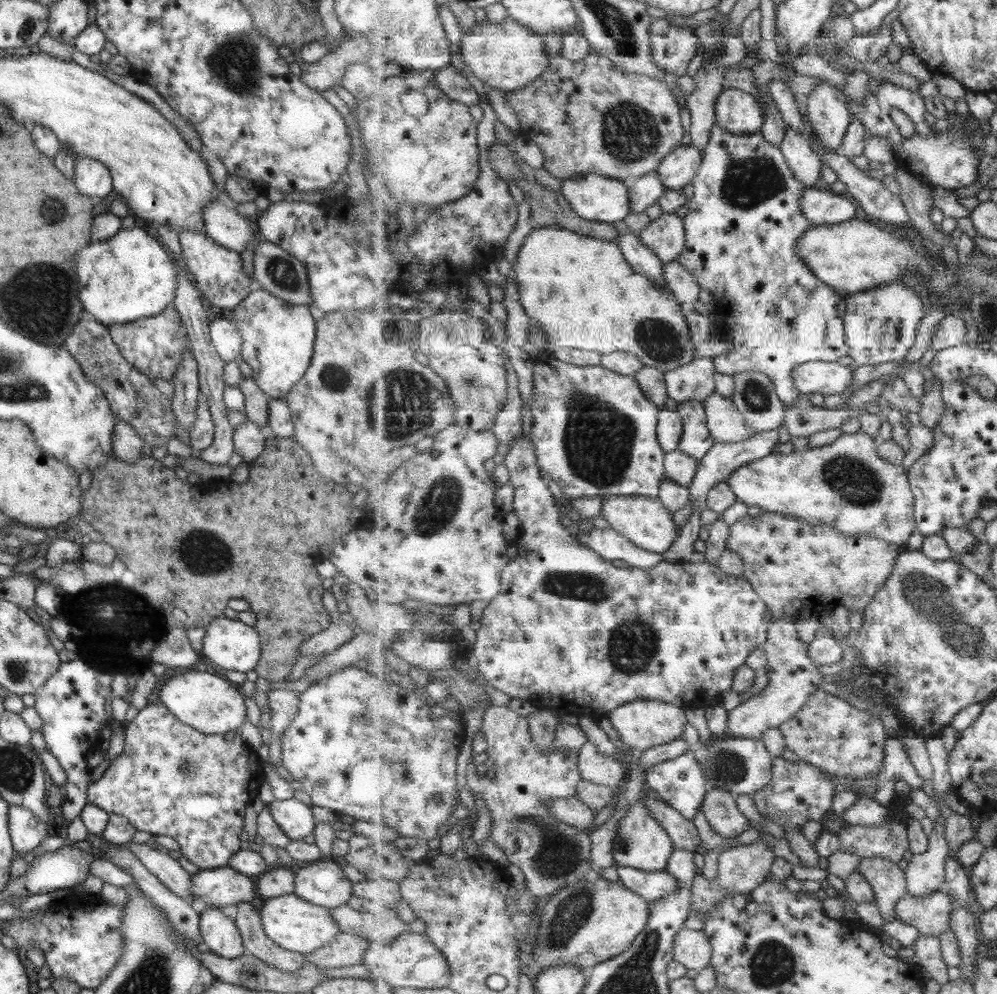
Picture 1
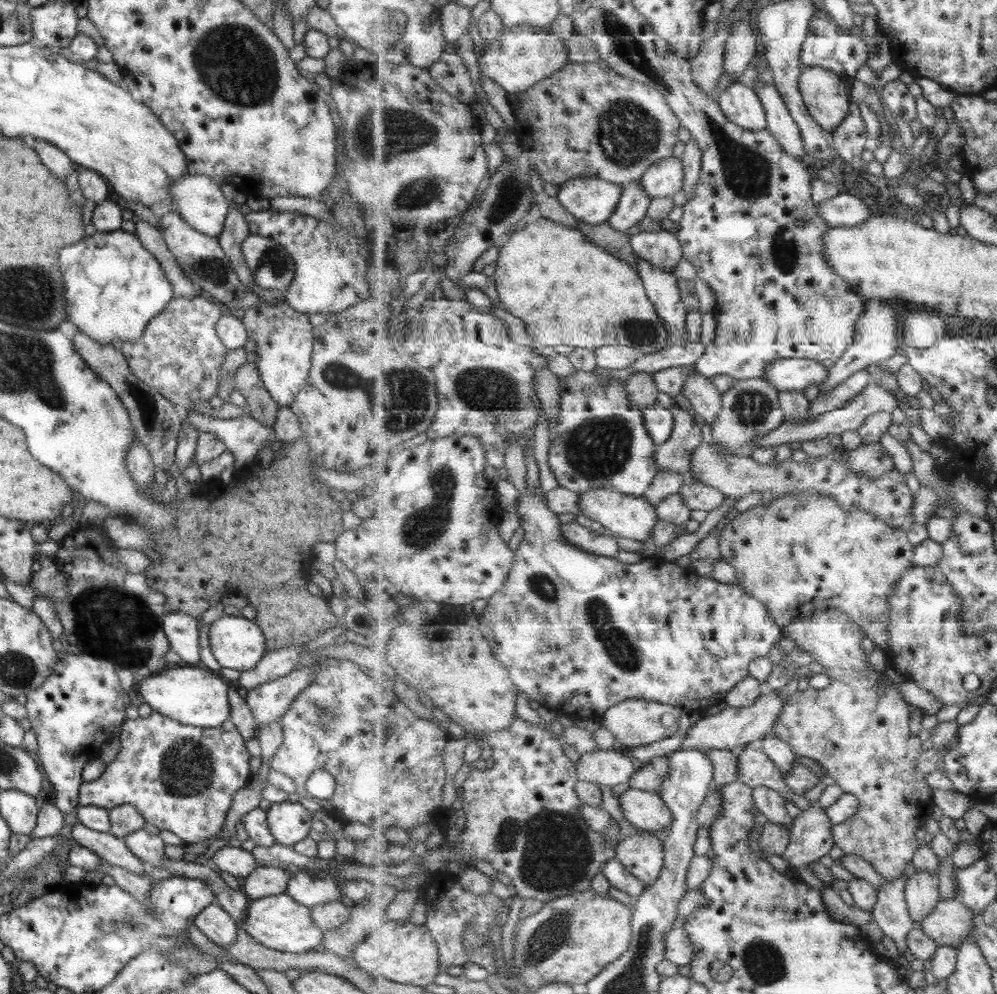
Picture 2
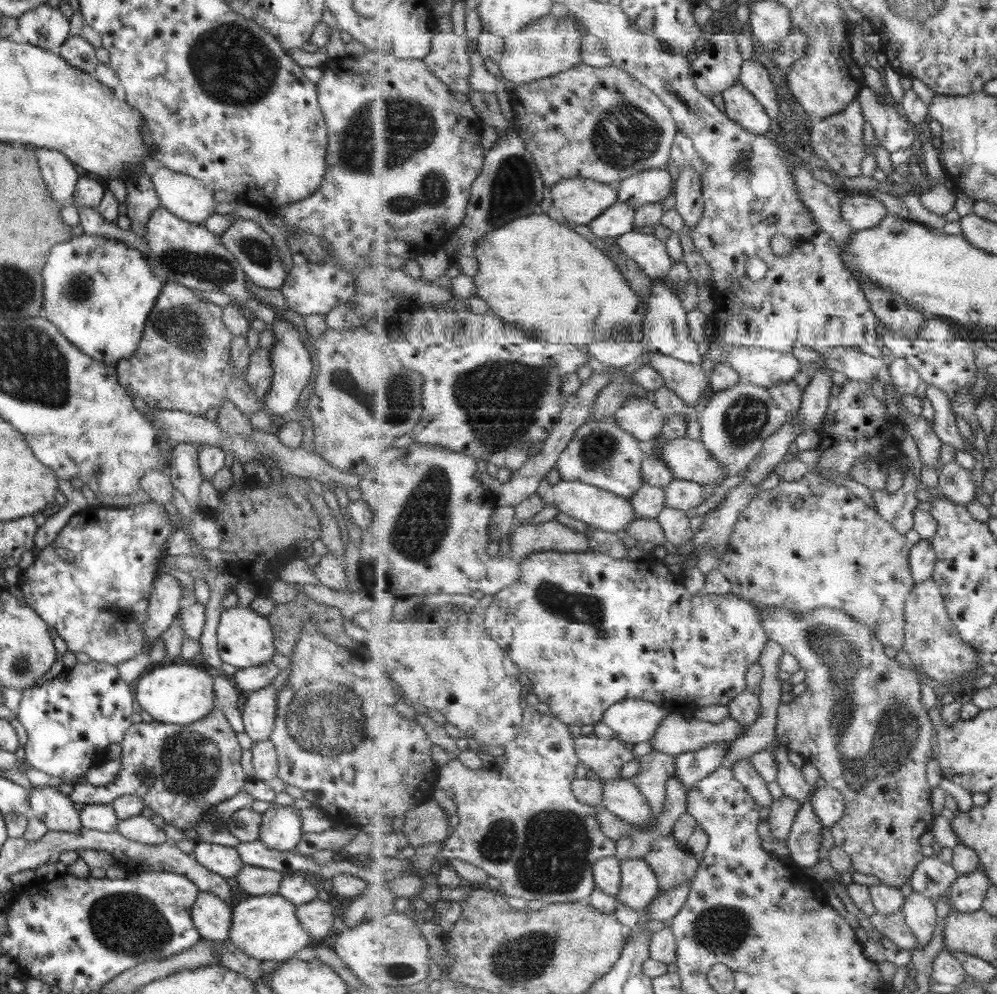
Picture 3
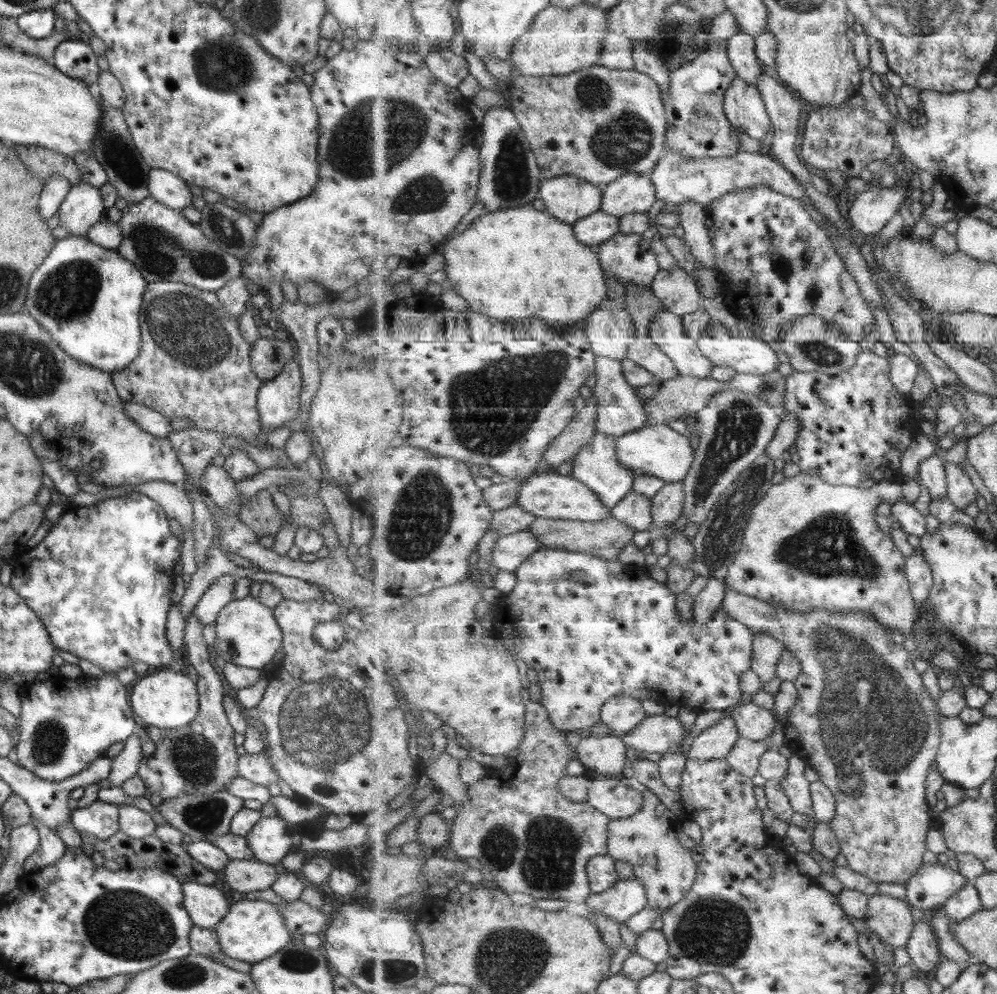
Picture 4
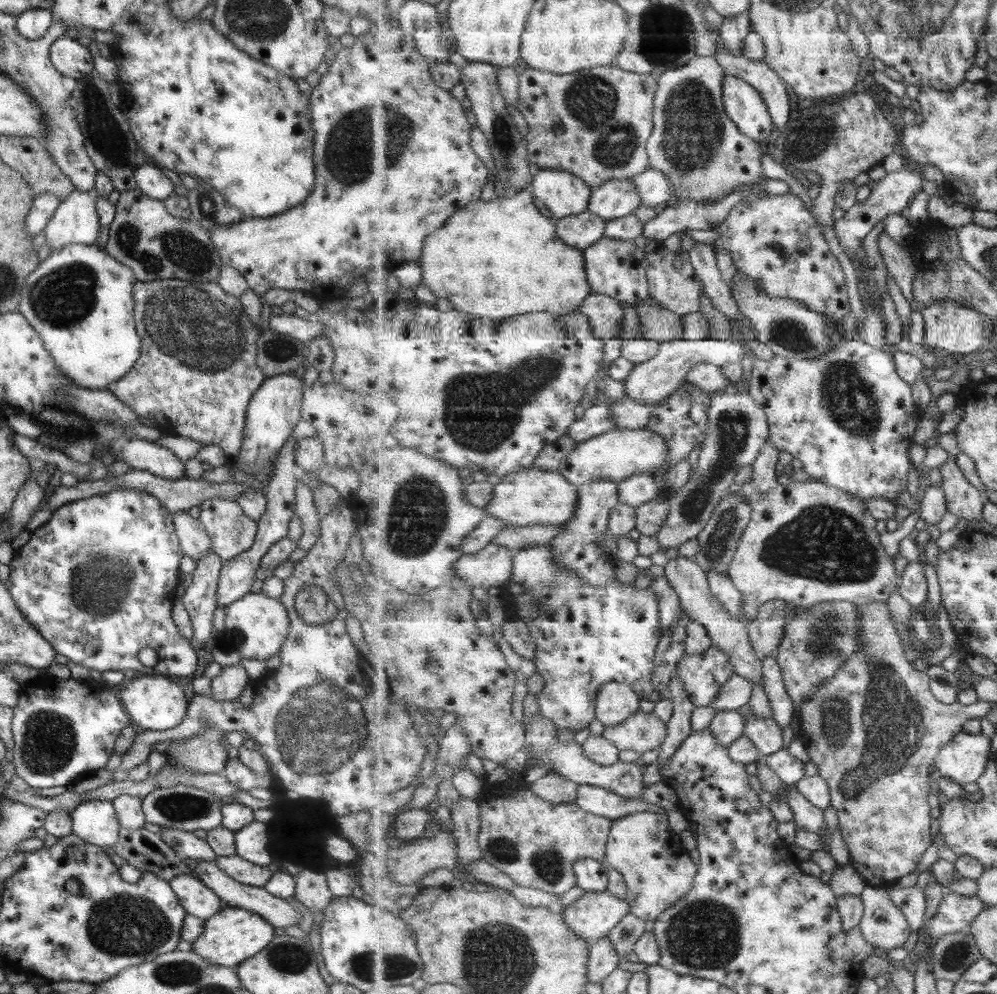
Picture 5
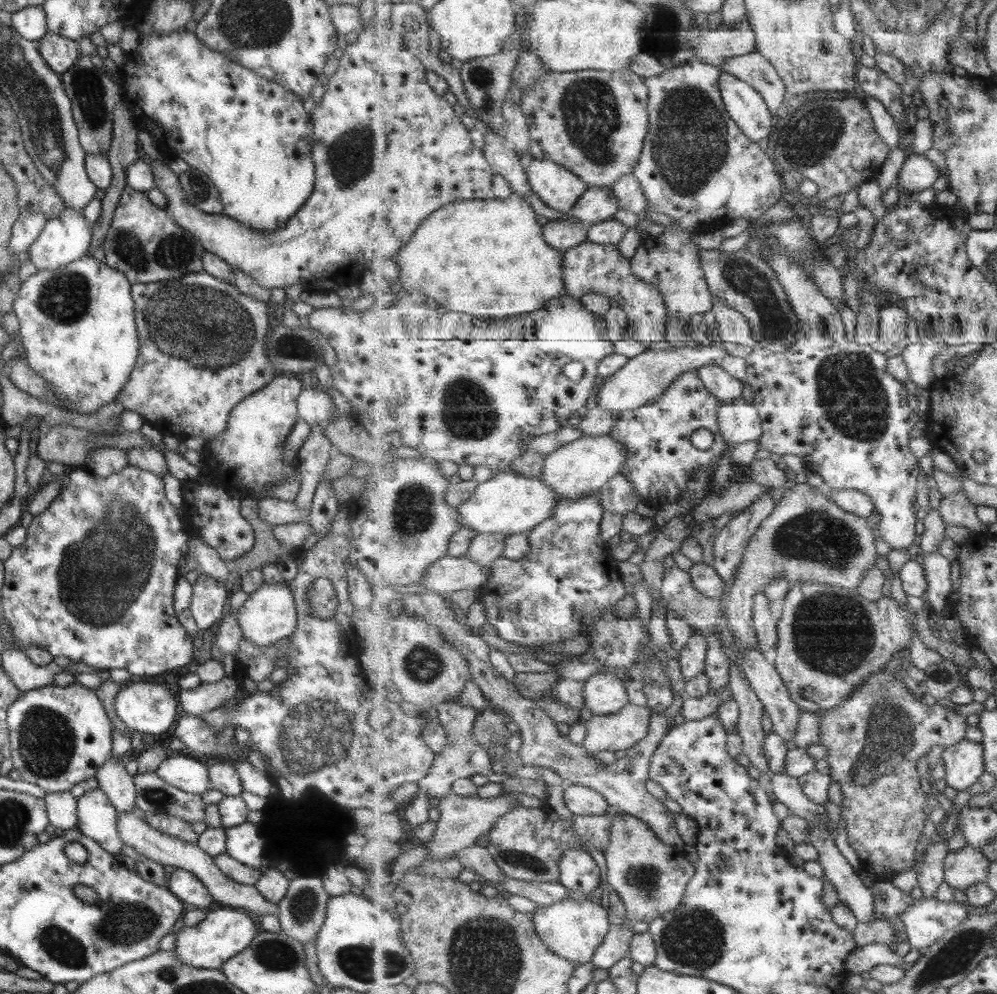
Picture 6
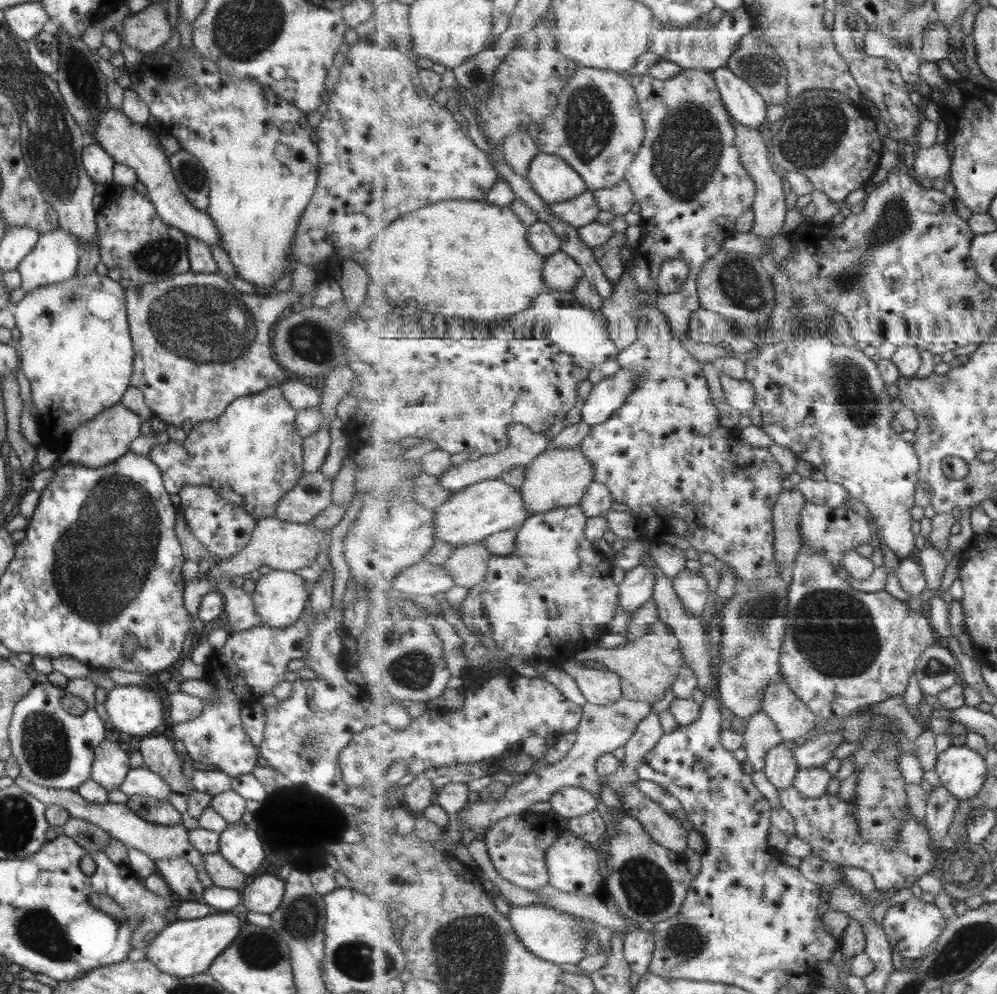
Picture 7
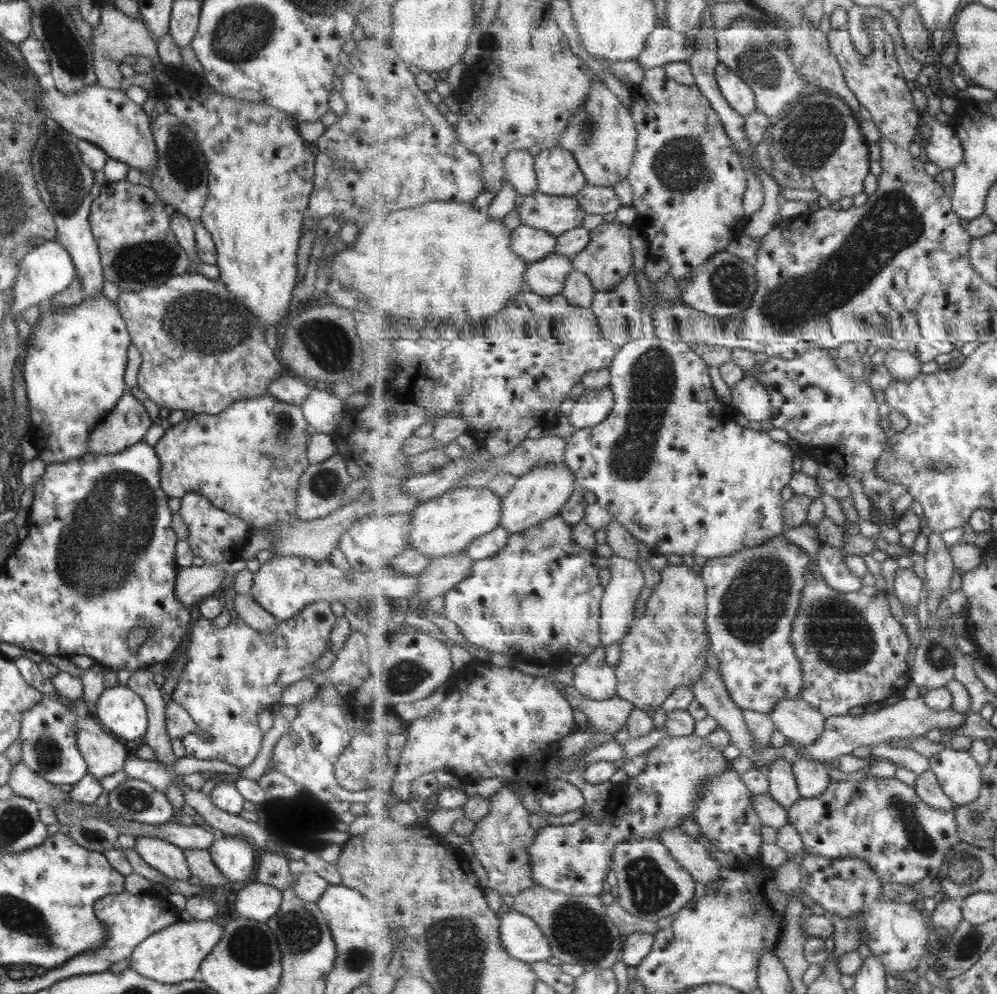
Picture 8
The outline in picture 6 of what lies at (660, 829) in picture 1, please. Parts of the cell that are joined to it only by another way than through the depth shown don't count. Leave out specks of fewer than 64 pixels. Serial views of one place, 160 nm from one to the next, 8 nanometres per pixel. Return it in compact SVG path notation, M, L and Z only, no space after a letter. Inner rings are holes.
M588 896L541 906L533 912L533 920L536 923L536 933L544 939L544 943L561 958L572 959L577 965L587 964L592 960L612 925L609 910L605 910L599 901L593 902Z

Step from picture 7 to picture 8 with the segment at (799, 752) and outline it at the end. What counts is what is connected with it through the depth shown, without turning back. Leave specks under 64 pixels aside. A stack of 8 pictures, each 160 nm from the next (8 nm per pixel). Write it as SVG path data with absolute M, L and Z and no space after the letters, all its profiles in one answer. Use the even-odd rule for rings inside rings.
M921 695L917 699L900 698L877 711L866 712L863 716L829 717L826 719L826 729L821 738L815 744L803 747L801 758L831 762L843 754L852 754L860 746L877 745L879 742L889 742L894 738L923 737L929 730L957 729L965 722L965 718L967 718L965 712L957 712L950 708L943 711L929 708Z

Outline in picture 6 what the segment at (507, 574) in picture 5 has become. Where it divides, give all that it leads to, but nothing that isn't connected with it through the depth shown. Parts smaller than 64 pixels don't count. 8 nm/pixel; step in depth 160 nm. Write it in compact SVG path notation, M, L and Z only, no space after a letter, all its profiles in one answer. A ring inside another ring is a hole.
M447 555L429 568L420 590L429 590L438 595L456 590L473 590L478 593L479 588L487 585L492 576L493 566L473 563L464 555Z

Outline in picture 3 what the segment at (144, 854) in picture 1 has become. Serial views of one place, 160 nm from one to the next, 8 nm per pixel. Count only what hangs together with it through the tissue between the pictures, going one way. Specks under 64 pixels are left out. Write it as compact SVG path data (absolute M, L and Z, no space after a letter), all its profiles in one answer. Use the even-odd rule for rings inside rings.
M137 813L135 816L118 821L116 831L127 840L155 846L167 842L163 830L155 827L150 818Z

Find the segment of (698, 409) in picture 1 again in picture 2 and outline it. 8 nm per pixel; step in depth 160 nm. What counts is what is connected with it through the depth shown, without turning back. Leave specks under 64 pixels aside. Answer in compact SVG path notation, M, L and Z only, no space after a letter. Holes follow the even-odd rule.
M683 394L673 395L670 407L673 416L676 418L676 425L673 427L672 437L664 444L660 445L656 452L656 463L660 470L672 470L678 472L686 478L687 483L692 480L692 452L703 441L703 423L706 420L694 409L691 401Z

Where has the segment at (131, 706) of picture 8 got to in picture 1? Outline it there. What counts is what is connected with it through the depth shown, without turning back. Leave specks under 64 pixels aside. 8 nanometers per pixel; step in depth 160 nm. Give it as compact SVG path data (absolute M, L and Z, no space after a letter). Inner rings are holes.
M204 670L177 671L176 675L161 684L157 690L157 698L179 722L203 734L220 735L235 731L245 717L244 696L239 687Z

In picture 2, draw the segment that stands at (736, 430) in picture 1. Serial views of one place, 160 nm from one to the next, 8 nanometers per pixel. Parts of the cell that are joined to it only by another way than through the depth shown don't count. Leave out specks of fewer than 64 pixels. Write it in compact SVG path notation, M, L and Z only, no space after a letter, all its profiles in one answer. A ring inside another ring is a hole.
M699 371L693 373L685 383L683 395L691 401L694 409L711 426L716 416L722 411L722 392L709 377L704 377Z

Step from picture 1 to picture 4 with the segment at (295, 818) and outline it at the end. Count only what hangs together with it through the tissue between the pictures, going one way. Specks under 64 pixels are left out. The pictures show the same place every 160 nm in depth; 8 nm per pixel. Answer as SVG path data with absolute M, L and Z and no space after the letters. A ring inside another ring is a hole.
M275 815L259 817L244 837L255 861L275 865L283 861L287 849L296 841L289 834L286 823Z

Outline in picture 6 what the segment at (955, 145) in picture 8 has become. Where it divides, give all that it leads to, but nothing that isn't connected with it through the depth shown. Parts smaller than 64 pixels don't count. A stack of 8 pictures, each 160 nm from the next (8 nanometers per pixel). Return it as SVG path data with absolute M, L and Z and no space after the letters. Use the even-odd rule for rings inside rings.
M909 153L899 172L898 186L901 192L915 194L920 190L931 188L939 176L940 171L929 158Z

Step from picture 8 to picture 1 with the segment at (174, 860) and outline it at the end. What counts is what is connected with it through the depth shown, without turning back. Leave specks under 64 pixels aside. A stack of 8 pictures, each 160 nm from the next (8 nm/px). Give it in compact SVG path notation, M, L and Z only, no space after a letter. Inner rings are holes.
M207 907L203 910L198 917L198 927L209 952L226 959L244 954L238 928L219 909Z

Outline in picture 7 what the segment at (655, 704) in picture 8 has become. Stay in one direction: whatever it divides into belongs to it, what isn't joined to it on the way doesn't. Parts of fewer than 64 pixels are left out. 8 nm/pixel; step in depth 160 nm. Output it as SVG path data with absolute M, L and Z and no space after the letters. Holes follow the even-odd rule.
M686 569L673 580L673 583L685 608L691 614L700 617L707 606L707 594L709 594L707 580L699 572ZM659 619L652 624L649 634L635 641L628 641L623 646L605 650L591 645L581 650L575 659L580 664L596 664L602 668L615 671L621 677L624 696L653 704L665 696L665 692L672 688L680 670L686 666L686 660L681 652L680 641L675 637L669 623Z

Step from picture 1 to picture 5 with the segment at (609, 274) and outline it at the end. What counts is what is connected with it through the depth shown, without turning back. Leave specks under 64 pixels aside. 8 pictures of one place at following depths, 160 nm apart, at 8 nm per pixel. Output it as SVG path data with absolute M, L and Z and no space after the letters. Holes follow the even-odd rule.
M532 188L521 189L509 195L495 196L490 201L482 199L470 202L464 208L457 209L457 212L449 218L447 225L435 233L431 233L424 244L424 253L418 264L422 267L422 283L426 285L437 298L445 298L451 302L453 308L475 314L481 318L493 320L508 319L520 314L527 313L553 313L559 316L567 316L571 312L580 312L585 300L593 294L591 282L588 281L588 269L584 251L576 247L569 246L558 234L558 226L555 218L543 216L535 201L533 201Z

